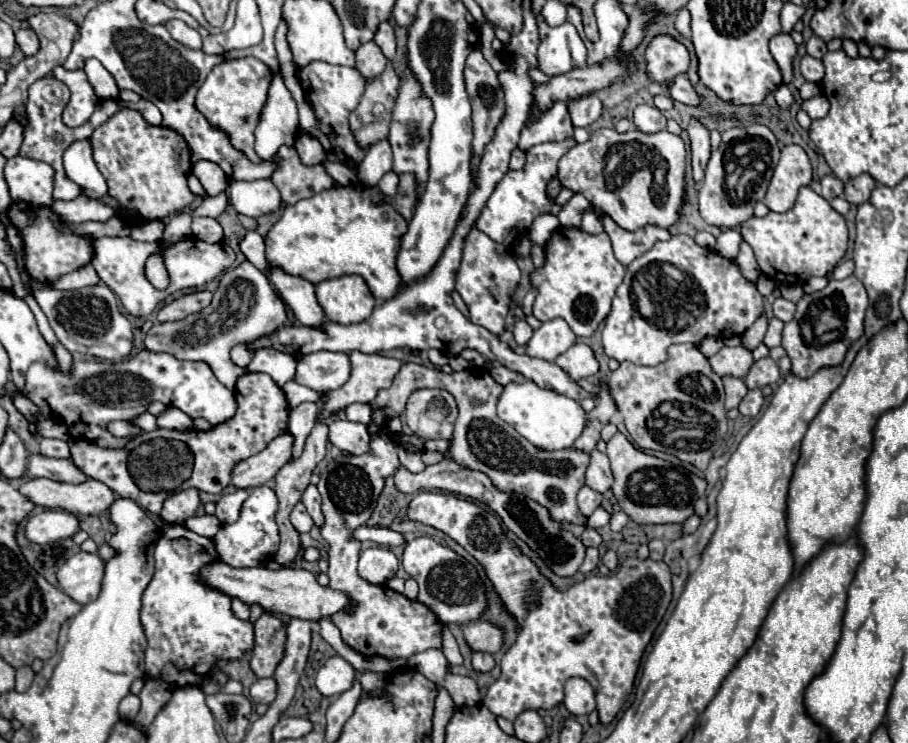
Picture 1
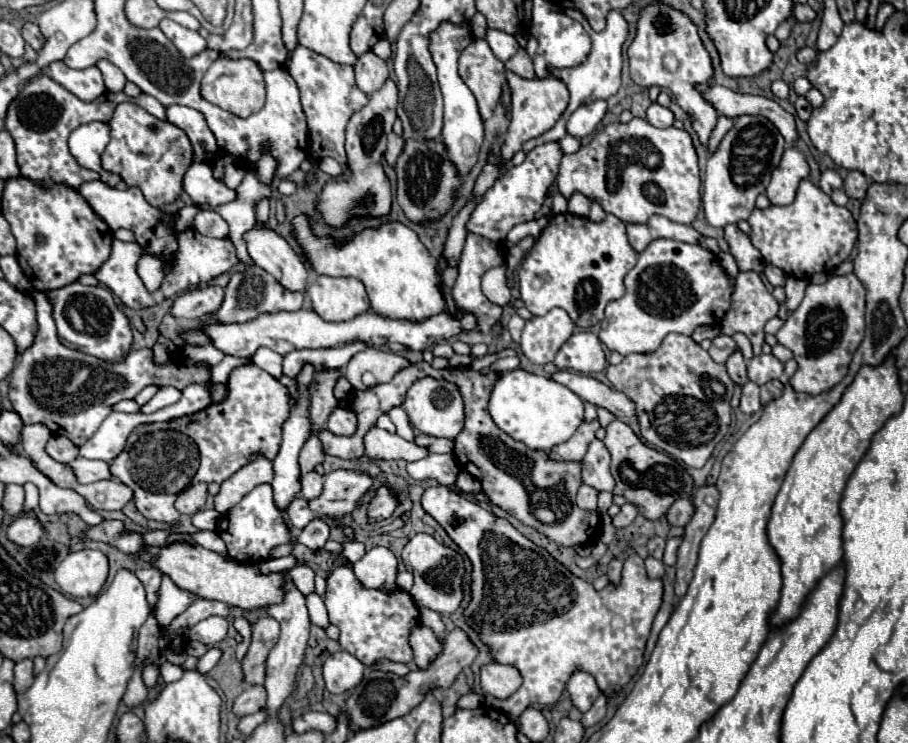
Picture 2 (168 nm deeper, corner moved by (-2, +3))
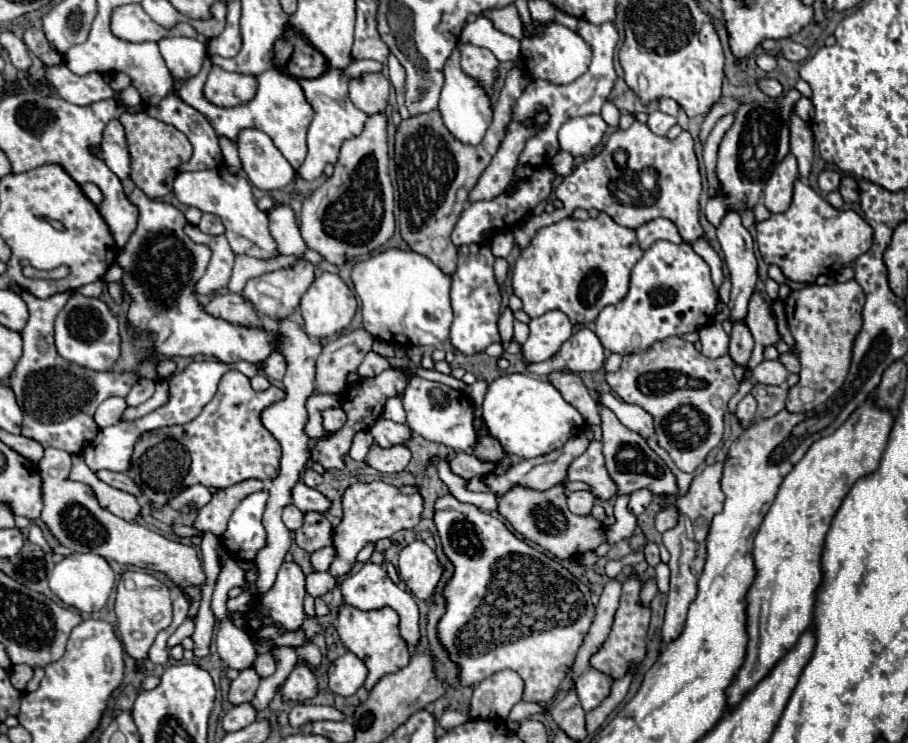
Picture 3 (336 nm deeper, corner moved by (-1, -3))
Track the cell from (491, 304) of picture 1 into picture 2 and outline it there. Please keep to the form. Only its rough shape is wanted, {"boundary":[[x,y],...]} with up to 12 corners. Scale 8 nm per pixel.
{"boundary":[[467,235],[453,287],[457,309],[489,333],[503,309],[481,293],[485,271],[503,265],[505,249]]}

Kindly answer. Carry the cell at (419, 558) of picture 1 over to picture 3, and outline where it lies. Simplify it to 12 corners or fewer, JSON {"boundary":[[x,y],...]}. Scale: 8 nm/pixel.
{"boundary":[[424,541],[400,553],[398,573],[414,597],[430,601],[442,567]]}

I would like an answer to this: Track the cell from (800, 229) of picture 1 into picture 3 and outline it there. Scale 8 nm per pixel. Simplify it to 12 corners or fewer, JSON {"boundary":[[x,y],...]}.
{"boundary":[[794,183],[788,211],[758,227],[786,279],[838,275],[872,227]]}

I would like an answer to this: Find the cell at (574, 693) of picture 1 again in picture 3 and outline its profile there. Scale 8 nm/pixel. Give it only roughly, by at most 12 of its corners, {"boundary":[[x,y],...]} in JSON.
{"boundary":[[588,669],[576,681],[584,711],[596,709],[608,695],[614,679]]}

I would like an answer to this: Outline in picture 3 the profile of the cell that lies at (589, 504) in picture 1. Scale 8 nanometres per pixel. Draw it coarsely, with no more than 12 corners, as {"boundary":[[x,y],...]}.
{"boundary":[[590,491],[568,495],[568,509],[574,515],[588,515],[594,505]]}

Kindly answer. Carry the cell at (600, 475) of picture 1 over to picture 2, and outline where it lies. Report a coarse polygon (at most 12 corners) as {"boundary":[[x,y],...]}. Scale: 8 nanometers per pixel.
{"boundary":[[595,439],[583,457],[583,483],[613,491],[609,453]]}

